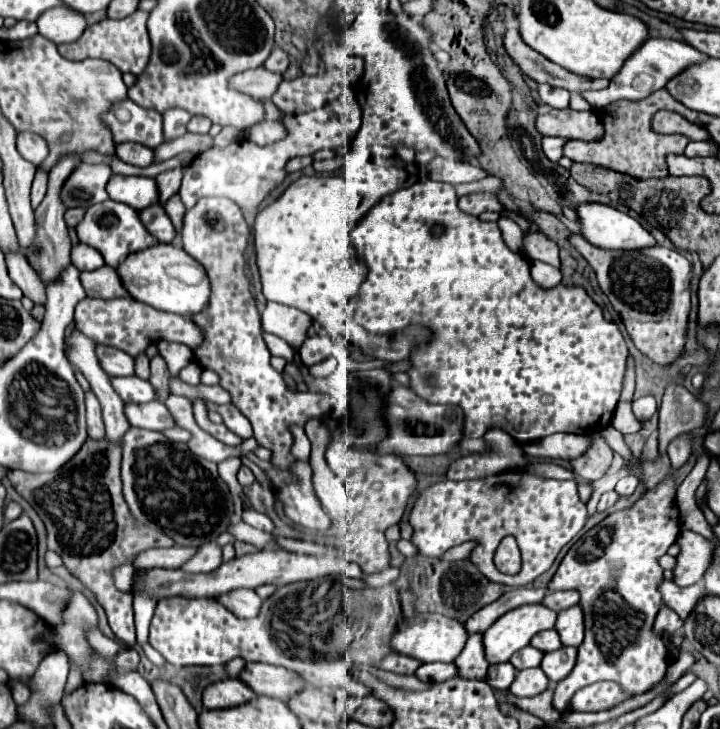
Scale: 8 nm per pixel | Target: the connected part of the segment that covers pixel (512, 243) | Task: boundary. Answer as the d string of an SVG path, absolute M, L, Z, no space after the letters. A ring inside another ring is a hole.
M500 217L500 219L498 219L498 227L500 227L500 233L502 233L506 245L508 245L512 251L522 251L524 233L520 233L520 227L518 227L514 221L508 221L506 217Z

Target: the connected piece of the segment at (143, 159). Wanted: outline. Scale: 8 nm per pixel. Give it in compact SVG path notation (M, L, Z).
M132 143L118 145L116 155L124 163L130 163L130 165L136 165L136 167L148 167L148 165L154 163L154 151L148 149L148 147L142 147L142 145L132 145Z

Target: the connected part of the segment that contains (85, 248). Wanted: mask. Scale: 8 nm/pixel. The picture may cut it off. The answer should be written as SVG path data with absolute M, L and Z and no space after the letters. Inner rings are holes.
M78 243L72 247L72 263L80 267L80 271L94 271L104 265L104 257L94 247Z

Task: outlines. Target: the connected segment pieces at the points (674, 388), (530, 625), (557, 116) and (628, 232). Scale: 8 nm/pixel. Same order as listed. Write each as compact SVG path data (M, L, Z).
M670 381L660 405L660 453L680 433L696 429L704 423L704 405L684 385Z
M522 605L504 613L494 625L484 631L484 651L490 663L504 663L516 651L524 649L530 639L556 625L558 613L538 605Z
M554 109L548 115L538 115L536 127L542 135L600 141L604 137L604 125L594 111L574 111L574 109Z
M600 203L578 205L582 235L600 249L642 251L654 247L654 237L630 215Z

